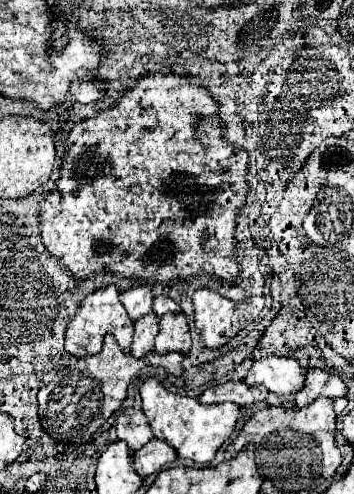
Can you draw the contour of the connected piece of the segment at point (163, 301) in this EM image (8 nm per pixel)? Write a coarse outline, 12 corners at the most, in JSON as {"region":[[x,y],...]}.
{"region":[[156,296],[152,310],[158,316],[180,312],[172,298]]}

